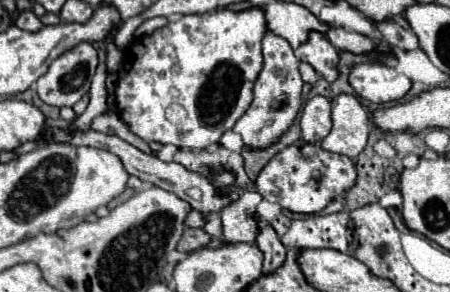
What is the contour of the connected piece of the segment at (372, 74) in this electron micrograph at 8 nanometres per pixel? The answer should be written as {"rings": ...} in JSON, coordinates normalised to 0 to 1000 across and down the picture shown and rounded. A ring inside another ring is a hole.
{"rings":[[[800,219],[778,247],[778,295],[800,336],[831,356],[858,356],[893,342],[911,315],[916,281],[876,233],[849,219]]]}

